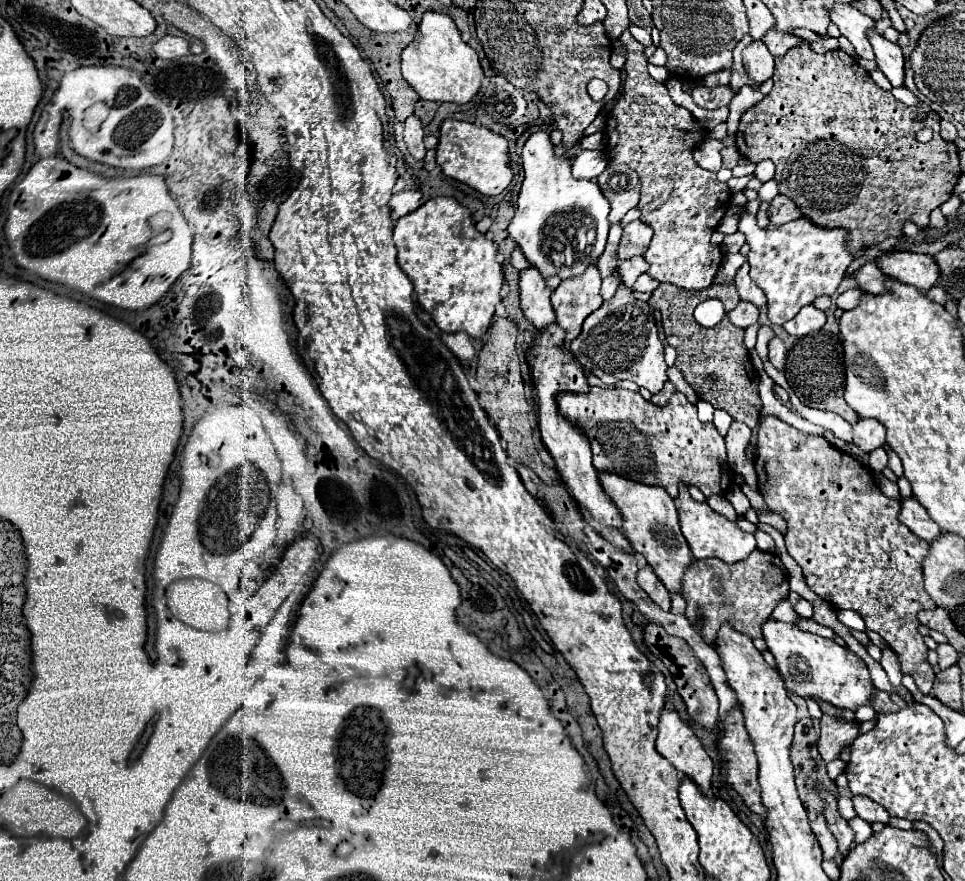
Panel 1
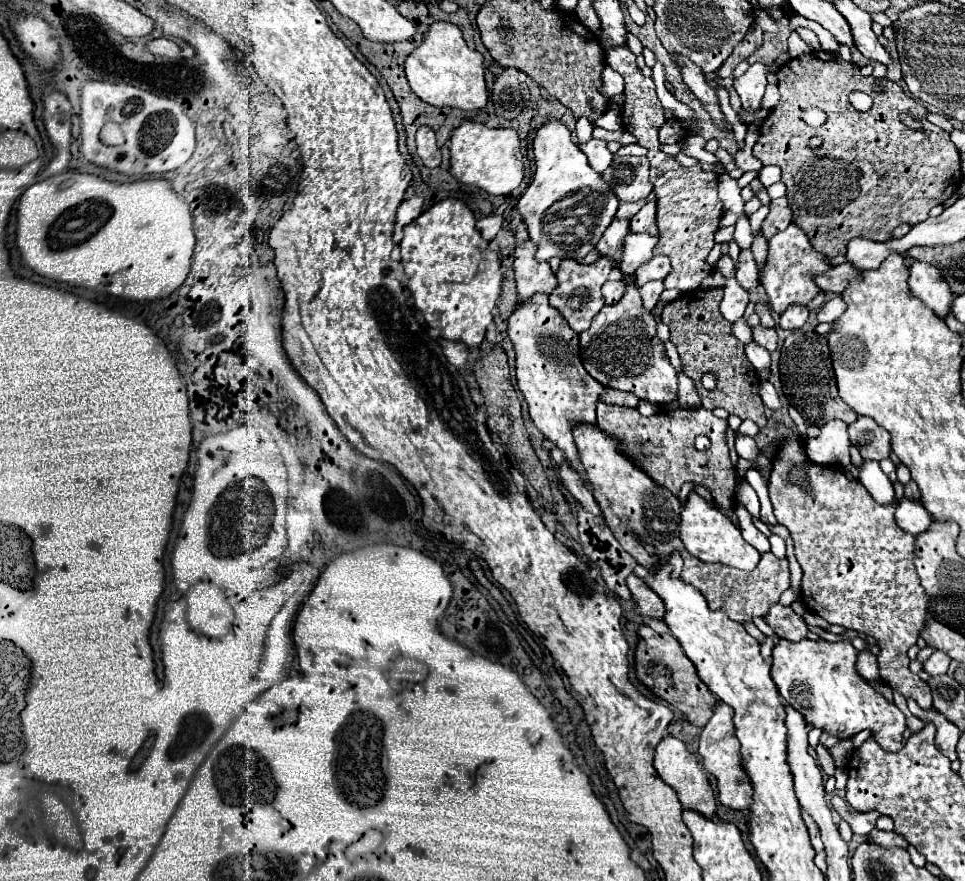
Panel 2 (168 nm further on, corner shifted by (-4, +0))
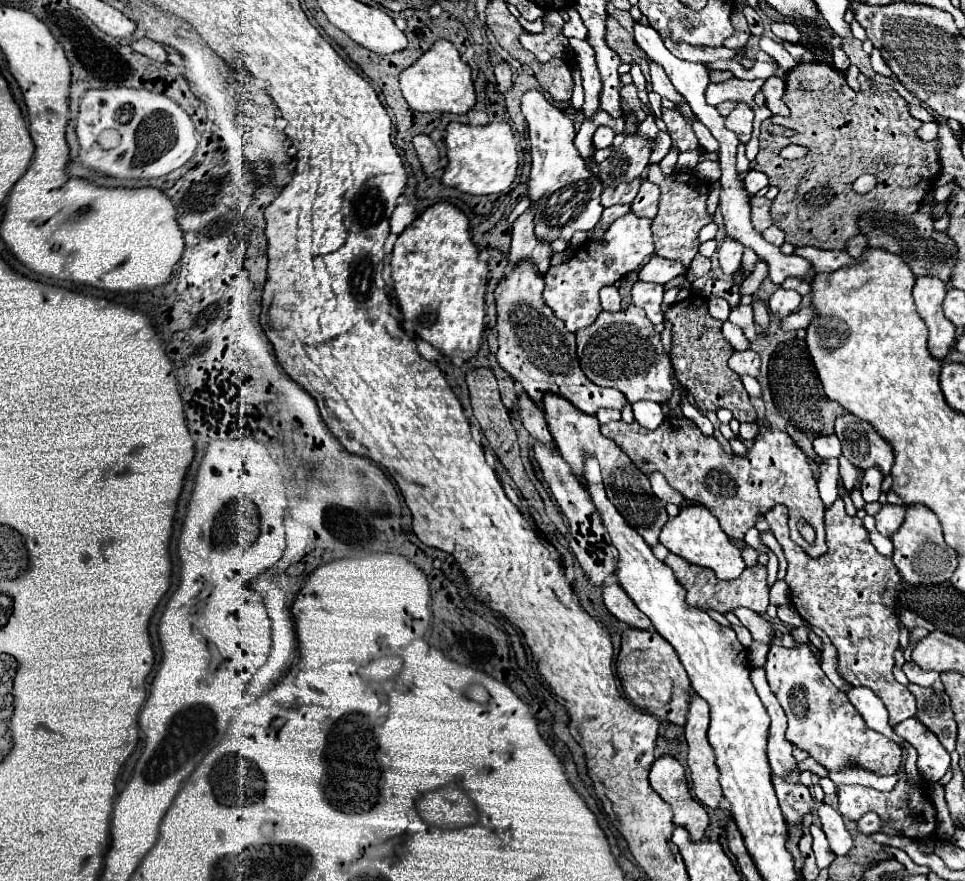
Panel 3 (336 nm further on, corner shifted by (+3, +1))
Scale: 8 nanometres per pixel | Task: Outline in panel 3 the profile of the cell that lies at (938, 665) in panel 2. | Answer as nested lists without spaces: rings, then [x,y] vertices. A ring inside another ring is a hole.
[[[914,661],[904,663],[902,671],[904,671],[906,677],[910,679],[910,683],[918,683],[918,685],[922,685],[922,687],[930,687],[930,685],[940,677],[936,671],[926,671],[926,669],[918,667]]]

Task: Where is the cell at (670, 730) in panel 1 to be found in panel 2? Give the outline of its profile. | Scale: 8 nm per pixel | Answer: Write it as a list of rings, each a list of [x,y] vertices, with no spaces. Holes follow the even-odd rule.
[[[667,736],[665,740],[659,742],[657,752],[655,752],[655,770],[657,770],[657,774],[661,776],[661,780],[665,784],[675,788],[677,798],[683,804],[683,808],[701,812],[701,816],[705,816],[705,818],[715,816],[717,800],[715,800],[715,794],[713,794],[713,788],[711,788],[701,764],[697,762],[697,758],[691,752],[687,752],[687,748],[681,740],[677,740],[673,736]]]

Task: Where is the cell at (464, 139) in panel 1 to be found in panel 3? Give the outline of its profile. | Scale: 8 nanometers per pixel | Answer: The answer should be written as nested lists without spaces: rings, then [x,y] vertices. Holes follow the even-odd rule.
[[[450,123],[446,127],[446,151],[448,165],[442,175],[442,183],[456,187],[470,195],[492,195],[508,189],[516,177],[518,151],[514,133],[508,123],[488,123],[484,127]]]

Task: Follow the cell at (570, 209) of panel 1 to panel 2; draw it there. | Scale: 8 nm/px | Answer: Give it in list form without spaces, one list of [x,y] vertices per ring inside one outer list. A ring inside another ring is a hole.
[[[553,116],[547,118],[547,122],[537,130],[533,152],[537,170],[517,208],[525,218],[529,238],[539,246],[535,256],[545,262],[553,256],[583,258],[595,248],[597,240],[615,218],[619,200],[609,184],[605,184],[603,176],[589,166],[587,156],[577,148],[577,144],[573,144],[571,132],[561,120]]]

